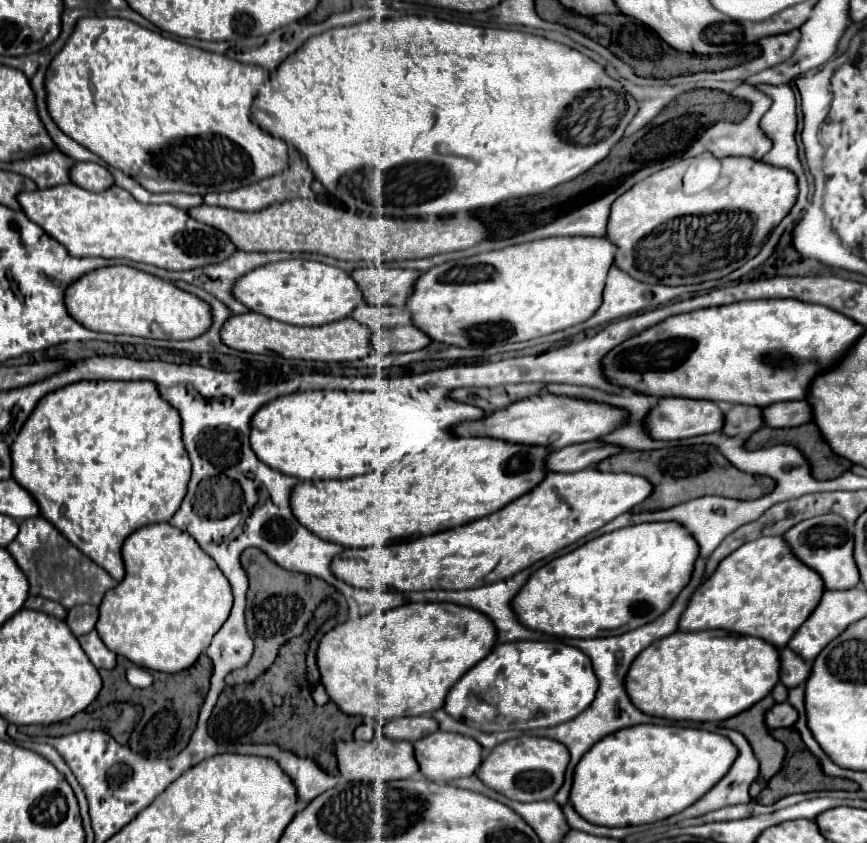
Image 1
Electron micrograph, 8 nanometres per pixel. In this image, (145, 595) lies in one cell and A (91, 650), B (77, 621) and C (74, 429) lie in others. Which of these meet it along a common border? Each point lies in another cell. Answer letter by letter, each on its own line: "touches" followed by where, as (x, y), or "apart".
A: touches (105, 644)
B: touches (97, 617)
C: touches (127, 536)

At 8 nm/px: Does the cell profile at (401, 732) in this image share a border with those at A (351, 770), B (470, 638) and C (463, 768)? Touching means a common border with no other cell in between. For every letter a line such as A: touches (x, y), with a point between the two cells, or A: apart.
A: touches (399, 740)
B: touches (416, 716)
C: touches (425, 735)

